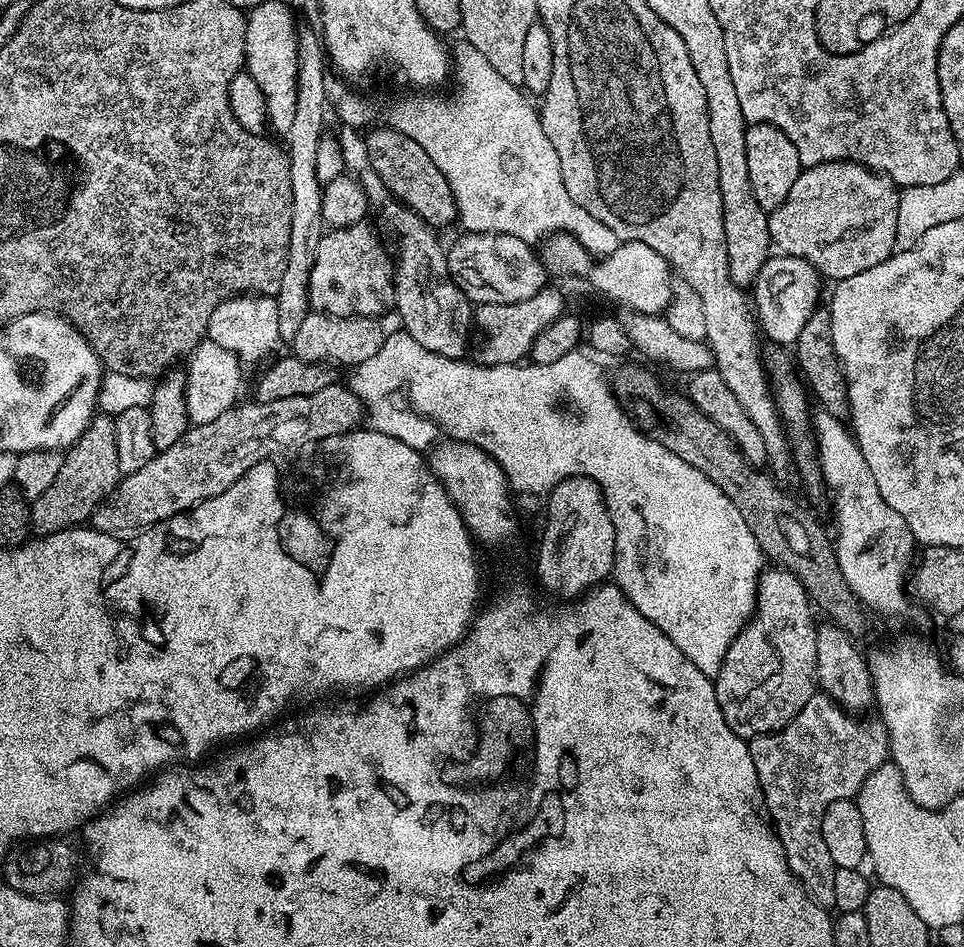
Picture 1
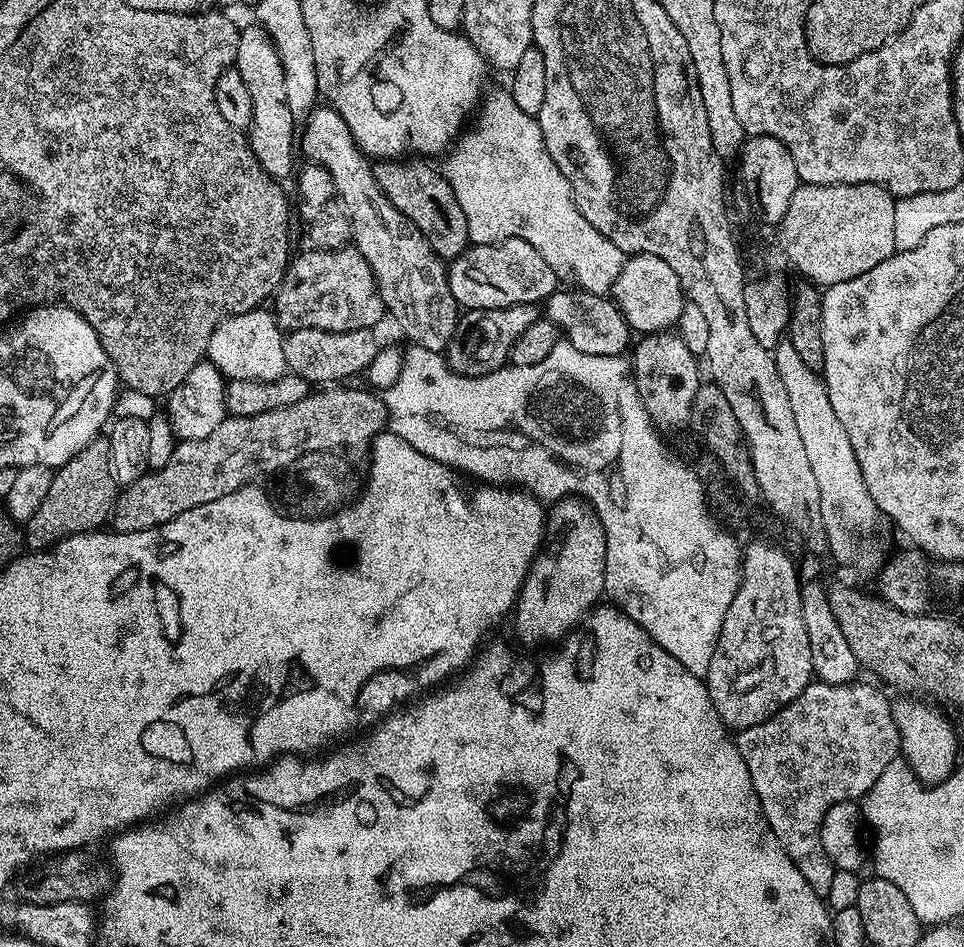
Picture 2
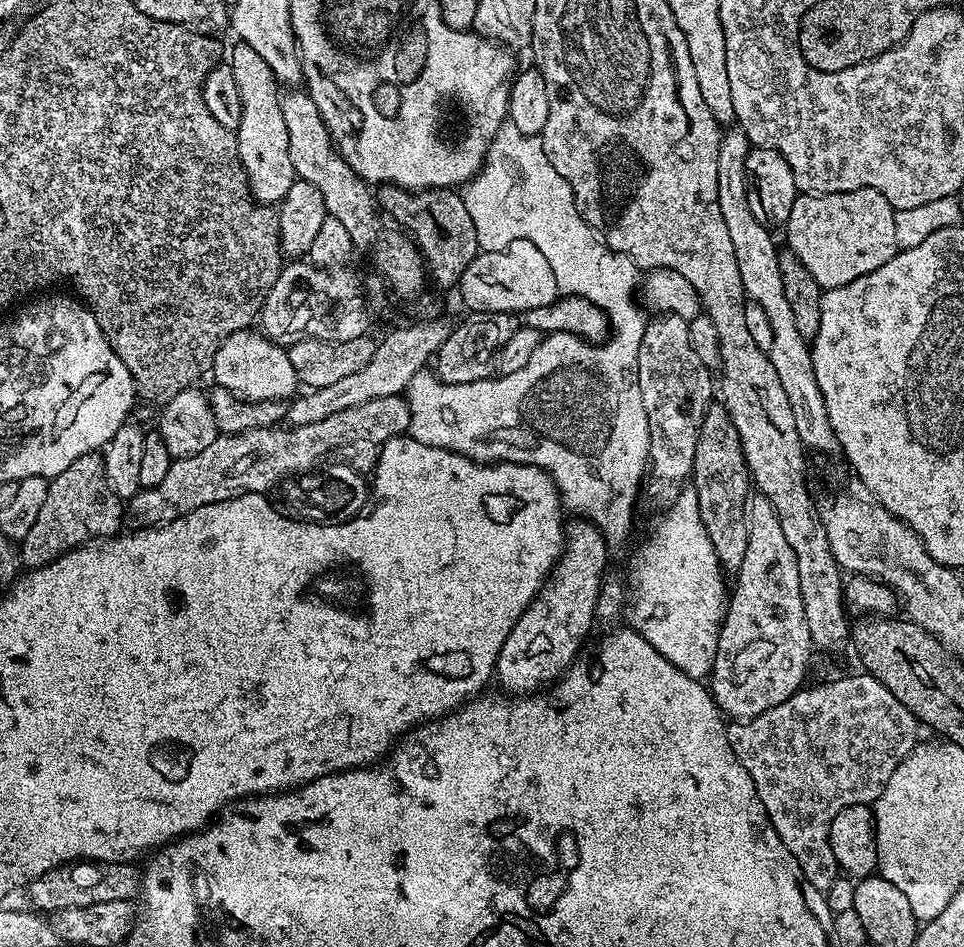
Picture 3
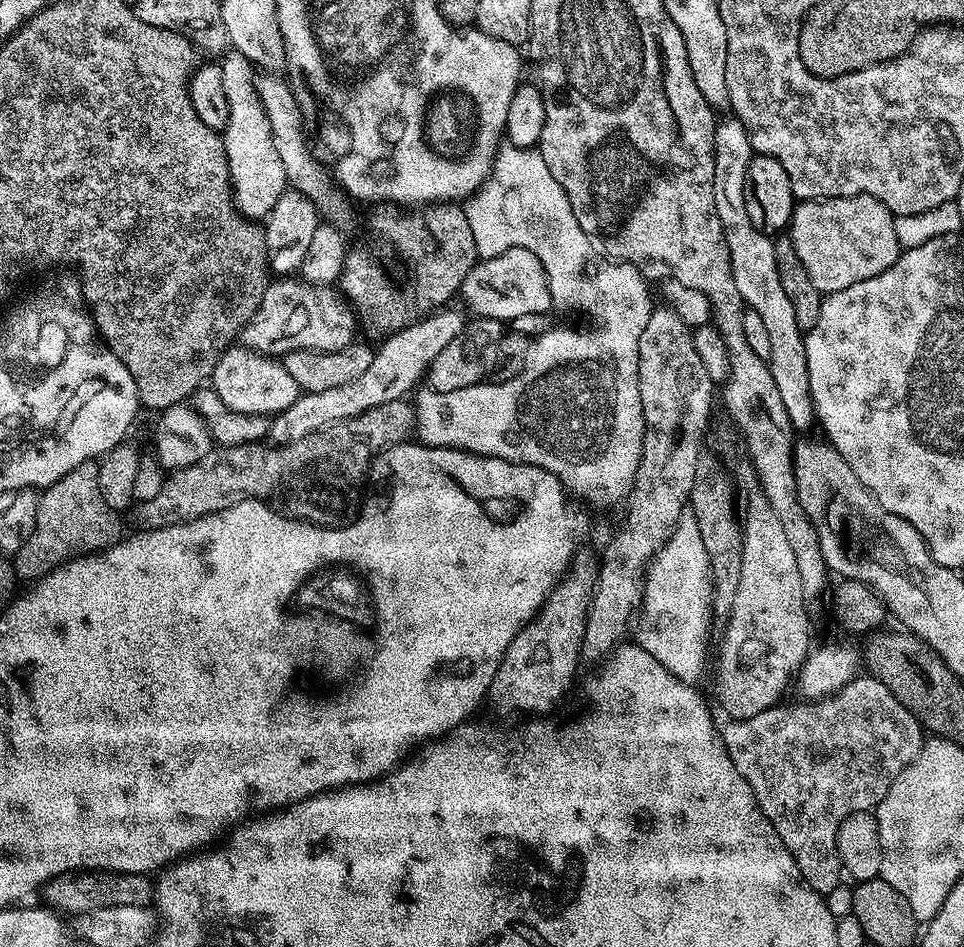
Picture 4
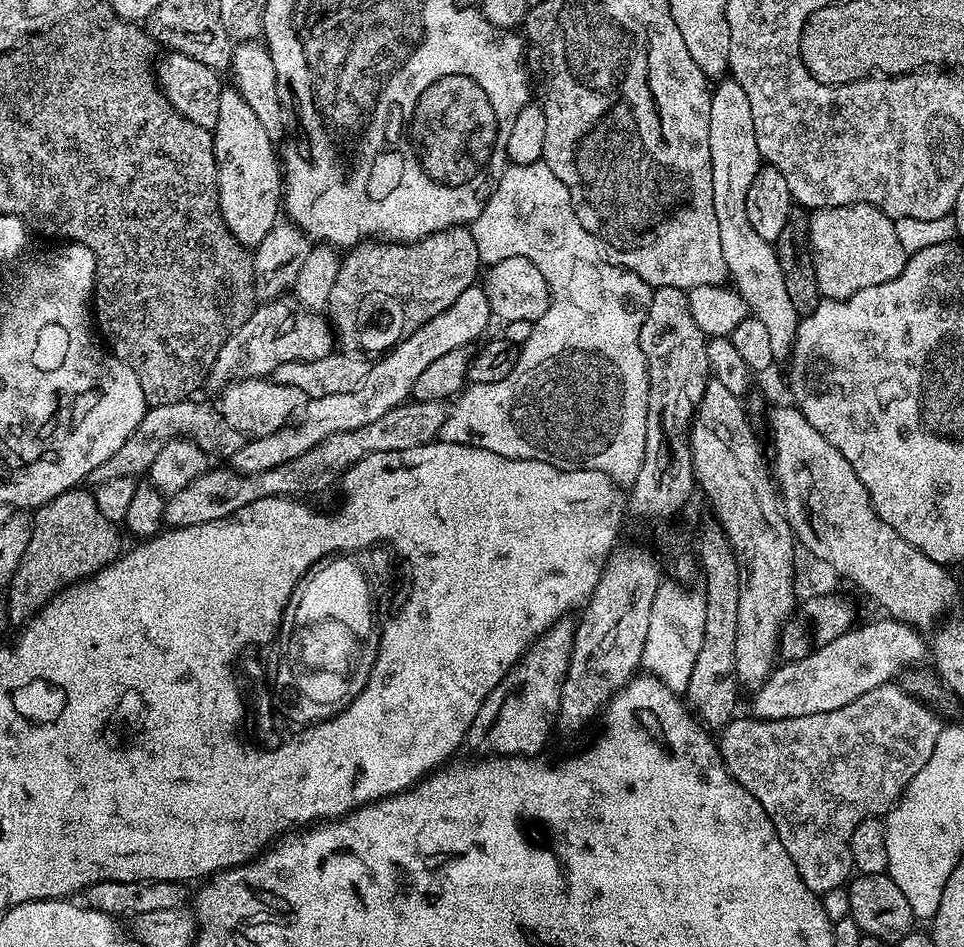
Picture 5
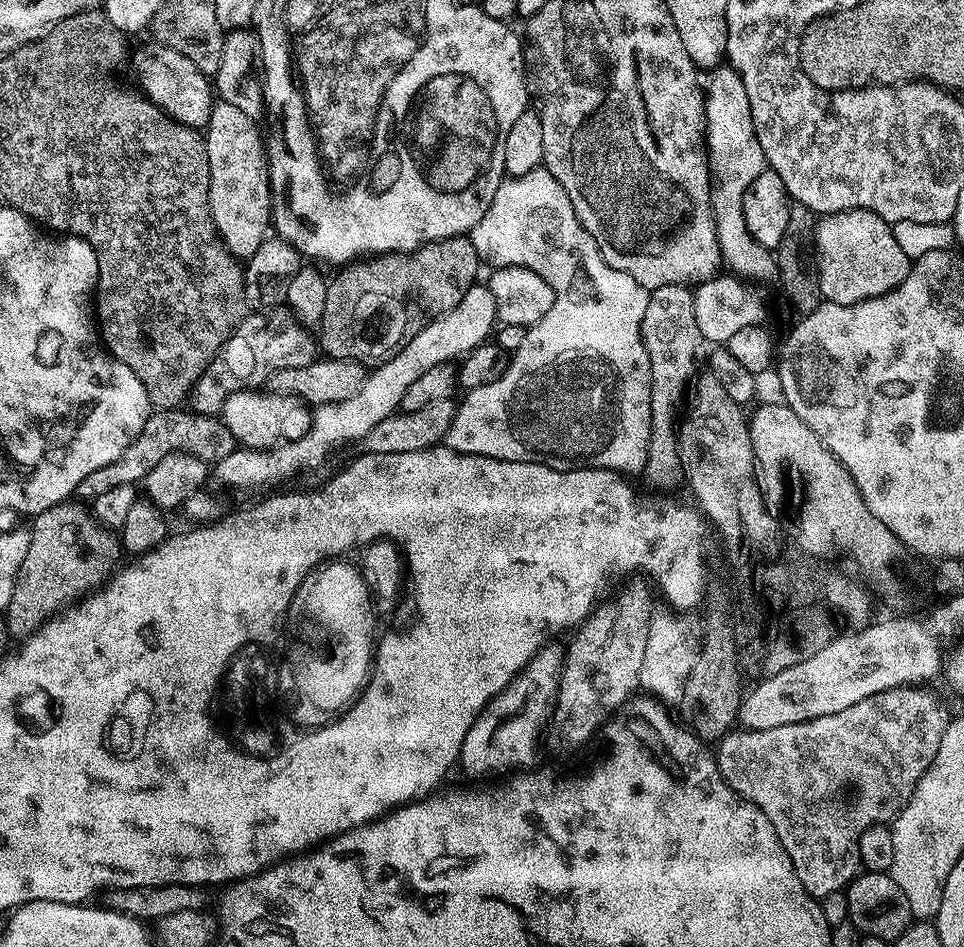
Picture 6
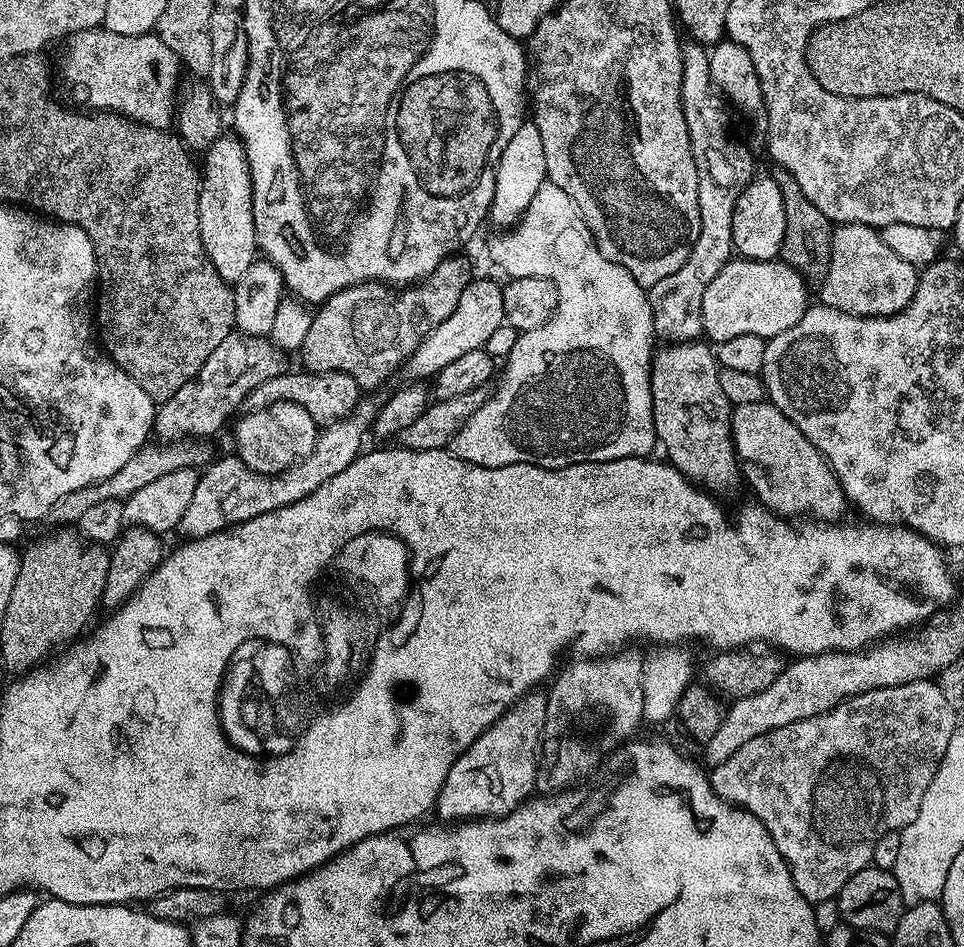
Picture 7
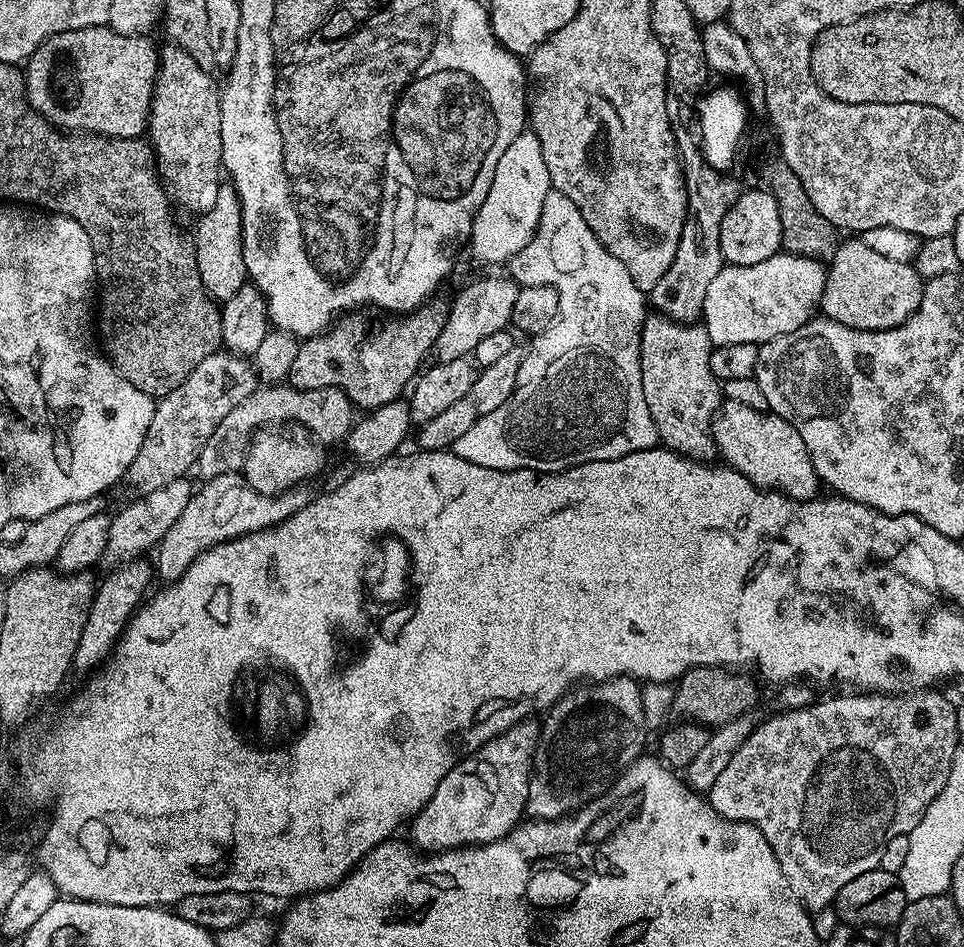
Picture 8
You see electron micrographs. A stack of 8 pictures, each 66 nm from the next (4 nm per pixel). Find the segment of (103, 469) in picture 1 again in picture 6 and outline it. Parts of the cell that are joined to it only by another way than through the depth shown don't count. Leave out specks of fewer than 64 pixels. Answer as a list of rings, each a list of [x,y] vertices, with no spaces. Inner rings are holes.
[[[65,502],[37,512],[30,520],[30,546],[26,549],[22,570],[18,570],[18,578],[14,582],[14,594],[10,594],[10,602],[6,609],[9,637],[32,636],[53,617],[73,607],[85,596],[103,589],[117,571],[116,563],[119,562],[120,556],[122,557],[122,549],[119,539],[109,529],[101,527],[87,507],[76,502]]]

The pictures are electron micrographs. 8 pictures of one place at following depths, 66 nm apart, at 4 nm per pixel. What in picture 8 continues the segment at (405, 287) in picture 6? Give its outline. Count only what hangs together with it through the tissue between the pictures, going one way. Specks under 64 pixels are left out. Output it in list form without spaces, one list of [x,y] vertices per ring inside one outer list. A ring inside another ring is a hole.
[[[433,298],[417,308],[415,312],[401,315],[399,318],[388,318],[381,328],[370,329],[368,336],[362,337],[361,340],[350,329],[339,328],[339,326],[329,328],[326,334],[307,337],[299,345],[297,357],[294,358],[294,364],[289,370],[287,379],[298,388],[309,388],[310,390],[341,388],[351,398],[353,405],[360,410],[386,406],[386,402],[401,399],[409,385],[417,379],[425,363],[423,360],[435,349],[436,340],[442,334],[444,324],[448,320],[449,301],[440,299]]]

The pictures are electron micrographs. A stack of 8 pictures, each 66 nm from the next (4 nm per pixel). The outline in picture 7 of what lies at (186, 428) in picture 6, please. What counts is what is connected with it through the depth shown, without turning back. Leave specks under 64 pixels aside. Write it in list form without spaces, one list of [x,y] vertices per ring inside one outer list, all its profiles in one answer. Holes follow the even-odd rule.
[[[204,438],[152,443],[145,443],[144,447],[137,450],[130,458],[130,462],[126,462],[126,466],[122,466],[122,470],[118,470],[118,474],[110,474],[110,478],[99,480],[90,486],[82,486],[78,490],[70,490],[70,494],[66,494],[66,498],[58,498],[58,502],[54,502],[54,506],[50,506],[46,517],[47,523],[60,524],[56,526],[75,525],[82,518],[82,514],[86,514],[86,510],[91,510],[101,502],[125,501],[134,494],[134,490],[142,490],[142,486],[146,486],[146,482],[154,482],[154,478],[162,478],[162,474],[166,474],[170,470],[179,468],[200,470],[211,464],[214,459],[212,448],[208,445],[211,443]]]

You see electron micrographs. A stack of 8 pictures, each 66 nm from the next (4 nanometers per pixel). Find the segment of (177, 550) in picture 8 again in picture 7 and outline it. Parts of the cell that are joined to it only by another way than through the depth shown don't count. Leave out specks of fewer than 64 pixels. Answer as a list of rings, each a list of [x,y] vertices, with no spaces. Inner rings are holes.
[[[361,399],[360,405],[350,416],[327,425],[317,435],[316,449],[308,457],[291,464],[278,476],[260,476],[250,466],[243,464],[235,454],[224,456],[221,460],[220,457],[213,459],[200,472],[194,498],[190,498],[190,506],[186,506],[186,514],[182,514],[180,519],[179,535],[184,535],[184,538],[209,536],[224,528],[233,528],[236,524],[255,520],[258,514],[266,514],[270,510],[278,510],[306,498],[311,492],[318,490],[322,482],[334,478],[334,474],[342,474],[342,470],[346,470],[346,466],[350,466],[350,462],[354,462],[360,455],[365,447],[364,435],[369,435],[376,420],[377,409],[377,401]]]

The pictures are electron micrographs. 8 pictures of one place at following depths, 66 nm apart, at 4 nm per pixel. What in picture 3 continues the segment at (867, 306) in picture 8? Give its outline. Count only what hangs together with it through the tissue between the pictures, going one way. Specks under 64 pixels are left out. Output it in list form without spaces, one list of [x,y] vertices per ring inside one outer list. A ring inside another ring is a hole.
[[[863,188],[862,190],[850,190],[838,194],[811,194],[797,195],[794,206],[788,215],[786,231],[788,231],[787,247],[793,254],[814,274],[814,282],[820,284],[821,289],[827,290],[846,286],[854,282],[854,278],[862,278],[870,274],[870,270],[878,270],[878,266],[886,266],[890,258],[894,258],[898,251],[896,235],[894,234],[894,218],[897,211],[878,194],[878,190]]]

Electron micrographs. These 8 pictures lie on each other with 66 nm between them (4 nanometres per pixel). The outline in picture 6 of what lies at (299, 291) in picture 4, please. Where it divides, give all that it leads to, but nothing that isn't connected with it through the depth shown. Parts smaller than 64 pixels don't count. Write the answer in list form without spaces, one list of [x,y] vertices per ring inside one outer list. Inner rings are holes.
[[[260,314],[252,315],[220,347],[210,366],[206,366],[202,378],[198,378],[192,387],[191,411],[202,416],[216,416],[223,413],[224,403],[234,393],[259,389],[267,385],[270,374],[294,366],[310,366],[317,360],[318,344],[313,333],[298,324],[291,315],[272,316],[269,320],[263,320]]]

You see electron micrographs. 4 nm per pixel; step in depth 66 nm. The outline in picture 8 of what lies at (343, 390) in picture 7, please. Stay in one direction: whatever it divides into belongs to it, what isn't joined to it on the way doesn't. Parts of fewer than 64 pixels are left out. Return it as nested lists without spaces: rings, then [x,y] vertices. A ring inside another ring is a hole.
[[[288,382],[260,386],[250,394],[250,398],[238,402],[238,406],[234,406],[234,410],[230,410],[230,414],[218,422],[214,434],[210,434],[206,446],[200,451],[195,467],[198,472],[200,468],[205,481],[227,472],[239,473],[244,461],[248,459],[248,446],[252,437],[269,426],[280,426],[283,420],[297,420],[302,427],[309,428],[317,436],[315,439],[324,445],[336,444],[339,440],[340,443],[347,441],[348,432],[357,419],[357,409],[341,388],[310,390],[295,387]]]

